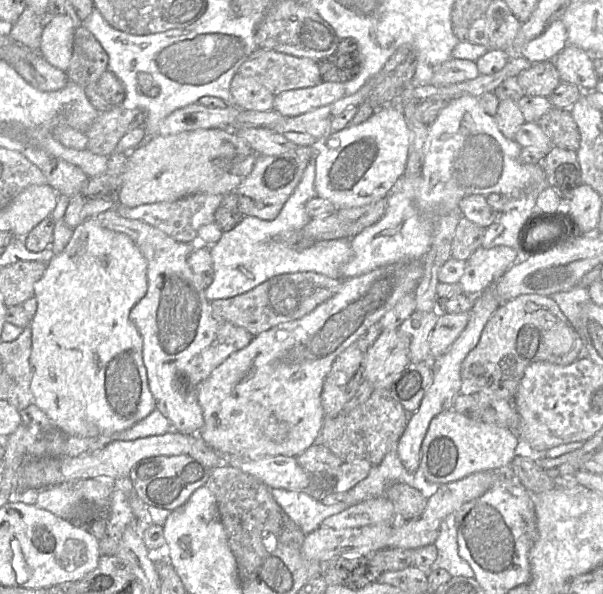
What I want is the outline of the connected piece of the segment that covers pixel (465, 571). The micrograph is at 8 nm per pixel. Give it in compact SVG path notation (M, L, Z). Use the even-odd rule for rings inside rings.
M453 514L447 516L441 523L434 546L437 549L437 558L429 569L425 570L427 573L436 569L444 569L451 577L474 578L472 568L458 554L457 526Z

